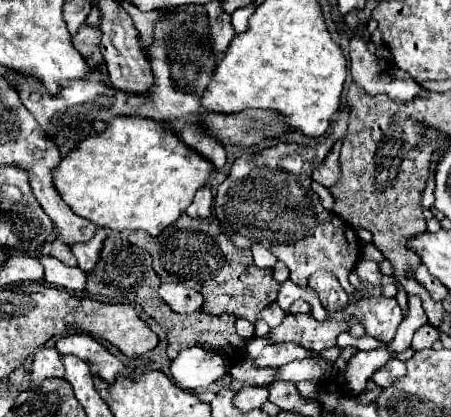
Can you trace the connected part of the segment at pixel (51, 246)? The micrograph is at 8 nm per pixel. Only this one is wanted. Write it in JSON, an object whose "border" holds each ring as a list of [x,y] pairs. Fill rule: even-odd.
{"border":[[[58,238],[46,242],[46,244],[42,246],[42,254],[44,254],[44,256],[56,256],[56,258],[62,260],[64,264],[76,266],[76,258],[74,258],[72,250],[70,250],[62,240],[58,240]]]}

